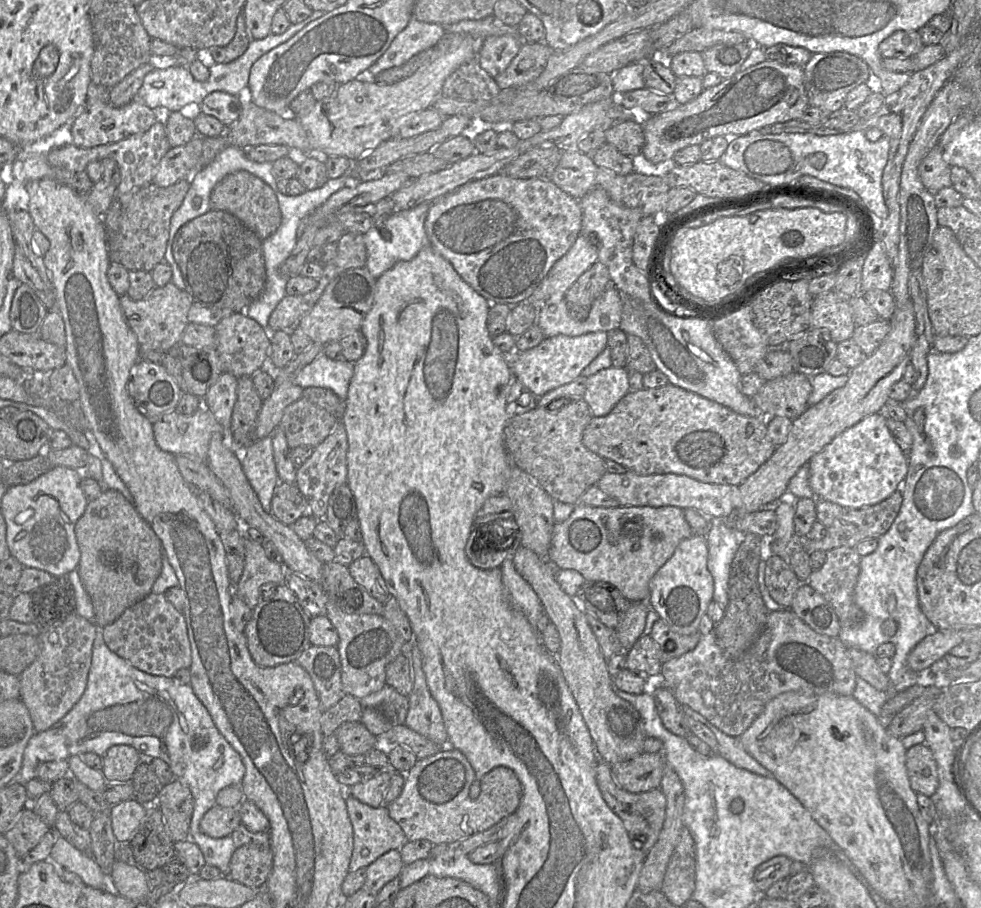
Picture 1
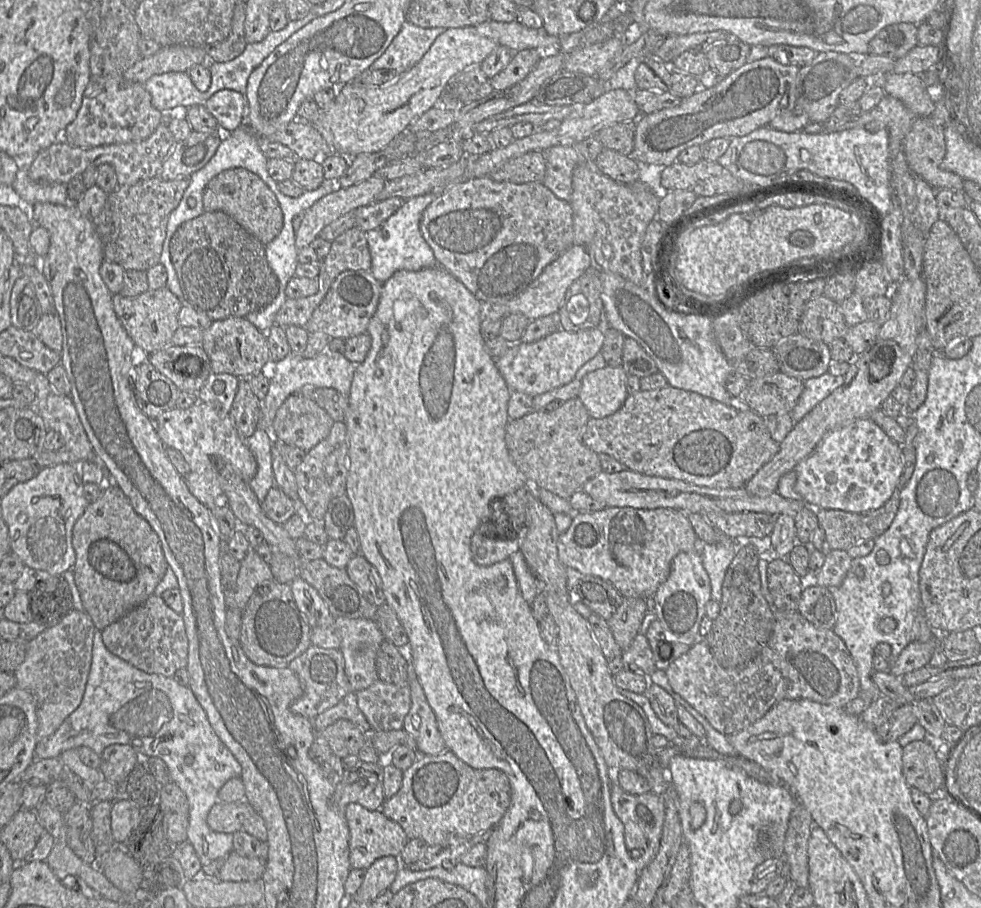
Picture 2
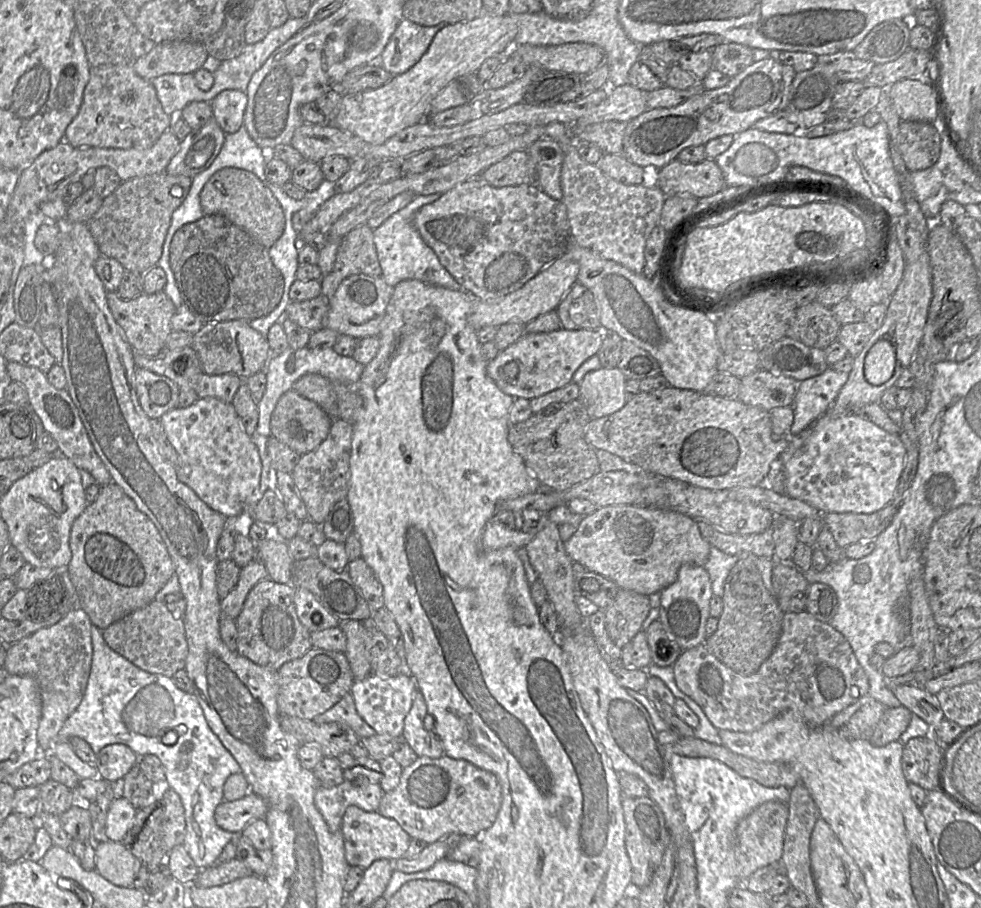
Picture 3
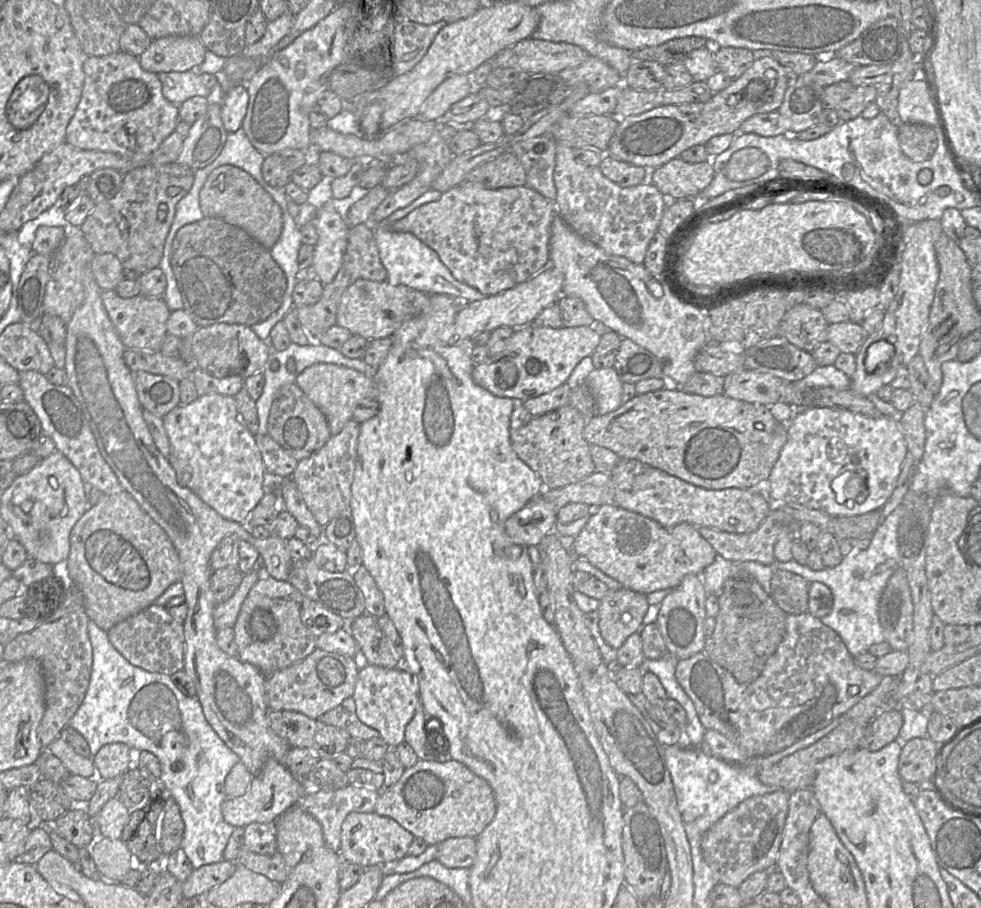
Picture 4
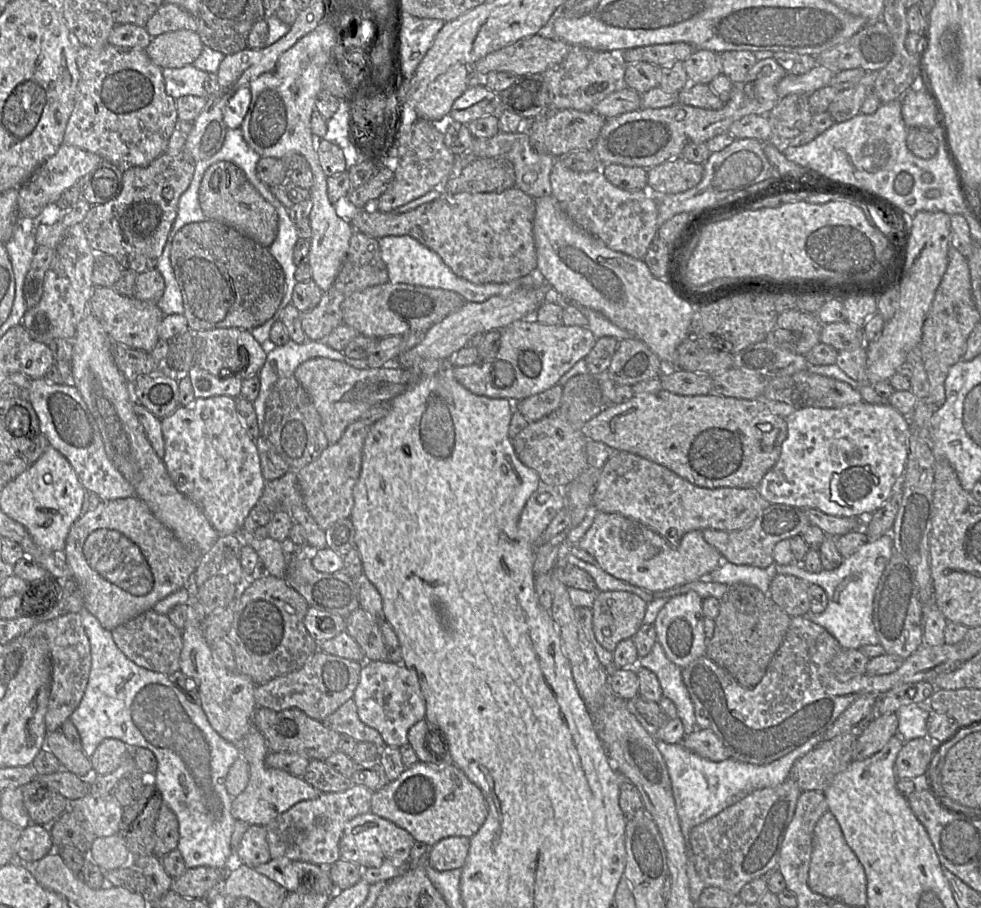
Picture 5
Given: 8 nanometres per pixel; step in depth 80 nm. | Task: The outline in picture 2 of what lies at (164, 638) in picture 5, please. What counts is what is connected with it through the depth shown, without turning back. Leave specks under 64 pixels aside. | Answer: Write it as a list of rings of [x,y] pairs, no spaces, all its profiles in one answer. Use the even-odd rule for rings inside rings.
[[[150,596],[143,604],[103,629],[102,638],[111,653],[146,673],[173,677],[177,670],[186,669],[188,663],[188,638],[183,617],[169,608],[160,596]]]

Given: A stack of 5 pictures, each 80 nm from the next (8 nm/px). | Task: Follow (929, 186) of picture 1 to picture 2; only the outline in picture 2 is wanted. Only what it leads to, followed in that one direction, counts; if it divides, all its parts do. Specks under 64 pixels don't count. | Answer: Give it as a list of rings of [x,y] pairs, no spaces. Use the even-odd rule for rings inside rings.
[[[931,116],[916,117],[904,138],[904,153],[911,171],[936,190],[963,190],[964,180],[941,169],[946,154],[945,126]]]

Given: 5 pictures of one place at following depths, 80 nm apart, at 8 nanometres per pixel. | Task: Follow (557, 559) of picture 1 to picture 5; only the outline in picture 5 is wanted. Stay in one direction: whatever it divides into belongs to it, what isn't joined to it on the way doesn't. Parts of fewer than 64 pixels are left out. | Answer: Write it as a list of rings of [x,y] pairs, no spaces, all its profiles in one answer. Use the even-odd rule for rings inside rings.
[[[594,512],[593,524],[577,546],[588,552],[608,574],[649,592],[663,591],[704,579],[723,562],[720,552],[705,541],[701,530],[691,530],[682,536],[677,545],[671,545],[652,529],[618,513]]]

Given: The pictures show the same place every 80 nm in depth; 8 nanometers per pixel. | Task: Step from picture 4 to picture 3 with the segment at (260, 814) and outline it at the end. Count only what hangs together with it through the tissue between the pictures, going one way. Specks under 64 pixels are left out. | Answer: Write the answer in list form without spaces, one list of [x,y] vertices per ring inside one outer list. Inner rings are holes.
[[[249,791],[239,800],[222,801],[215,809],[214,819],[221,829],[241,835],[249,823],[264,819],[267,810],[267,802]]]

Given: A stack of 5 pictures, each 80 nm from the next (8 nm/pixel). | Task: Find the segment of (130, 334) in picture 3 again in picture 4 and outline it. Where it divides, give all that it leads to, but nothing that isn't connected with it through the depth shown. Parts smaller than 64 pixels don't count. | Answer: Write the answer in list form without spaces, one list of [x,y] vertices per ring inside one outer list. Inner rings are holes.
[[[115,290],[102,291],[101,298],[114,328],[126,349],[160,351],[167,335],[166,322],[171,314],[163,296],[149,298],[138,295],[121,298]]]

